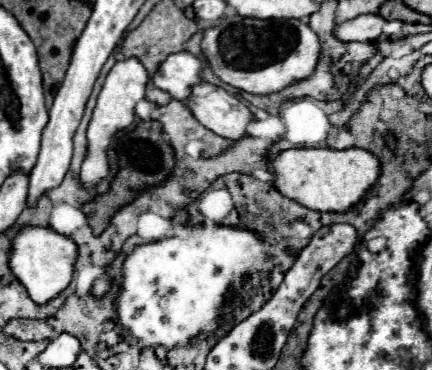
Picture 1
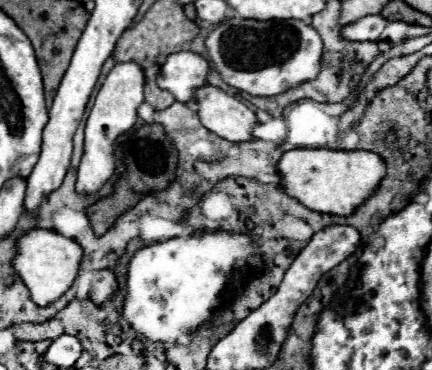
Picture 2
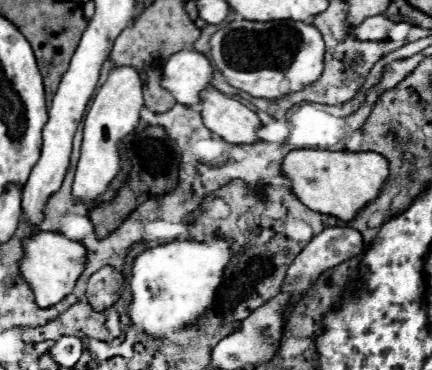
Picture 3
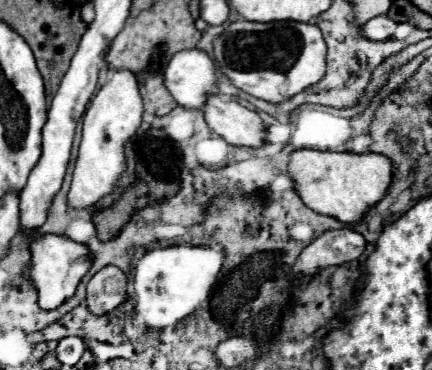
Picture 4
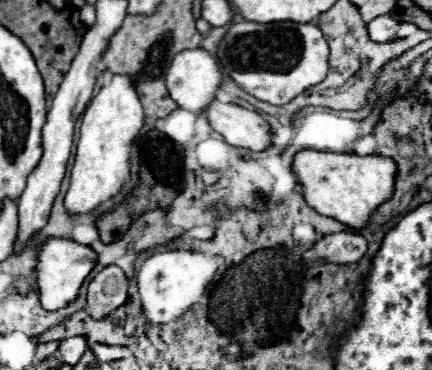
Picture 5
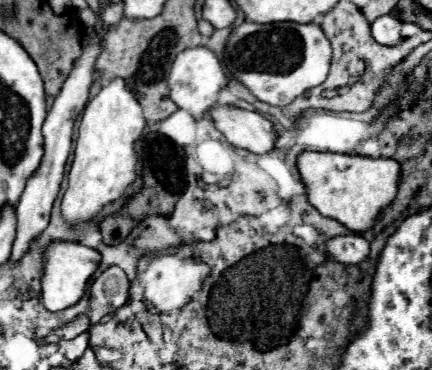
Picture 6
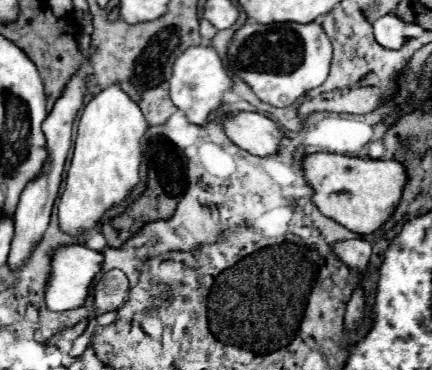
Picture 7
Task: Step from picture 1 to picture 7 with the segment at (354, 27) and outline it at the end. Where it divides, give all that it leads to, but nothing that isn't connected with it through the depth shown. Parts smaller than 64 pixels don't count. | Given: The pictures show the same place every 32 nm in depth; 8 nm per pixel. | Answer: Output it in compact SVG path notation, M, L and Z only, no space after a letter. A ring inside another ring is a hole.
M386 14L374 22L374 38L384 48L400 48L406 42L404 36L406 22L400 20L396 14Z

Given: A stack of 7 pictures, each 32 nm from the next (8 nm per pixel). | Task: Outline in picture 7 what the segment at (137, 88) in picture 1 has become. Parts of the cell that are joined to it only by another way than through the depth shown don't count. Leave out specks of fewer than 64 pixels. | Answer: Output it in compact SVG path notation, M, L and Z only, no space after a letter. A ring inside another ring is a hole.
M120 84L100 90L84 106L74 144L74 158L66 176L66 190L58 206L60 228L64 232L78 236L90 230L110 206L122 202L138 184L138 166L142 158L140 142L146 128L148 124L140 112L140 106L122 90Z

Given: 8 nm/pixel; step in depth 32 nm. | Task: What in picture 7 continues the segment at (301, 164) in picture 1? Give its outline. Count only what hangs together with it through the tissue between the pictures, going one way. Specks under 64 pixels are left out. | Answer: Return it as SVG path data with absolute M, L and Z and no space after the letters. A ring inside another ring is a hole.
M306 154L302 172L312 188L314 206L354 234L372 234L394 212L404 188L404 166L396 160L372 160L344 154Z

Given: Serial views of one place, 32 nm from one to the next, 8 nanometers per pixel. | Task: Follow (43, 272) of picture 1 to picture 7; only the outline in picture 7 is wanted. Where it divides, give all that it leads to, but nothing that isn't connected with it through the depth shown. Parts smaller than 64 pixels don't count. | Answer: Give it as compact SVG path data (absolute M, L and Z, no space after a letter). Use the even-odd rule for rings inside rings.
M68 244L68 246L58 246L50 254L50 274L46 280L44 288L44 302L48 310L72 310L78 308L86 296L90 294L92 282L96 274L100 272L104 256L96 250L90 250L88 246L82 244Z

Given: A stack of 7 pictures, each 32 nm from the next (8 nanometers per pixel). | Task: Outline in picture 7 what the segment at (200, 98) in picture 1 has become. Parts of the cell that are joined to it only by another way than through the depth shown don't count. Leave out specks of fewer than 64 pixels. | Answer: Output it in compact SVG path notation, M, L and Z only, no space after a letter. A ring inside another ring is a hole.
M218 110L218 118L226 136L238 148L252 152L254 156L268 156L272 152L278 152L284 132L268 116L260 112L226 114Z

